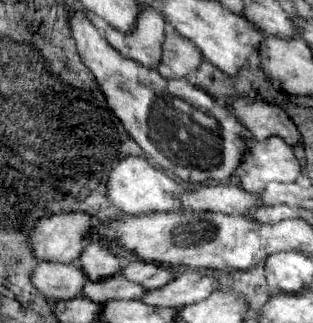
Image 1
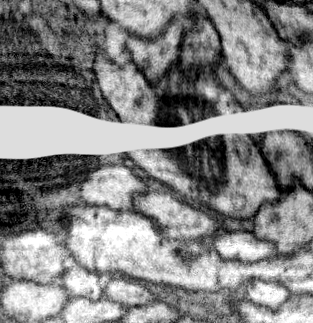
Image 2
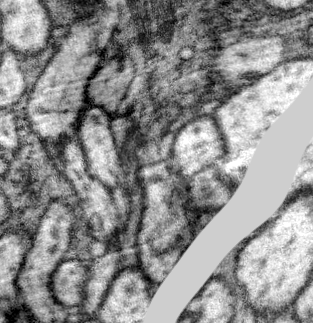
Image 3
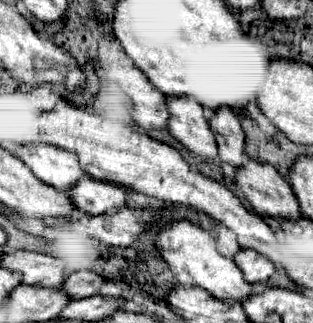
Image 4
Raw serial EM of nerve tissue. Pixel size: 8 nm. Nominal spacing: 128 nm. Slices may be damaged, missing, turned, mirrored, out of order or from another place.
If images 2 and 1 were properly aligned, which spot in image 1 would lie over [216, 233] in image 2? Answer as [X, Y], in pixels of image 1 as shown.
[217, 204]

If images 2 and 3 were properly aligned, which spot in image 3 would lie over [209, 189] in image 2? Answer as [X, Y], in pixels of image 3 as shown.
[151, 203]

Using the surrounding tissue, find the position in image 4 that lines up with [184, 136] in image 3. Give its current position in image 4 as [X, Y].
[162, 109]

